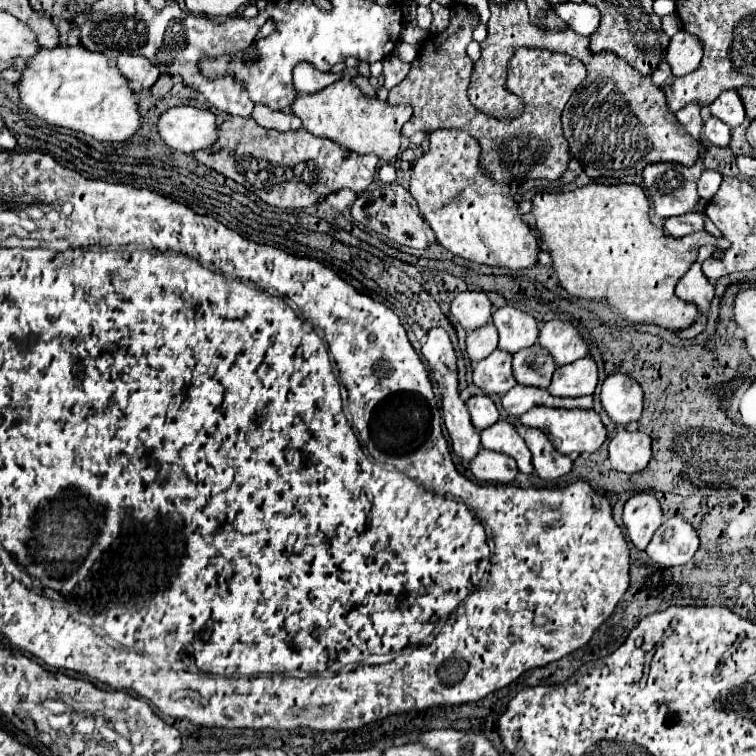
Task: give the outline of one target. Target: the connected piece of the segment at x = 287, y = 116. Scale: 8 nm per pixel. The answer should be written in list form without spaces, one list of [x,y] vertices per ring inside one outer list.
[[[256,105],[252,111],[252,117],[258,125],[266,127],[266,129],[278,129],[278,131],[290,131],[290,129],[298,129],[302,127],[300,119],[290,113],[290,111],[274,111],[268,109],[266,105]]]

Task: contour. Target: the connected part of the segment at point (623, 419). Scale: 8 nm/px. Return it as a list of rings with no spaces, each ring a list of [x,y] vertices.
[[[610,375],[602,383],[600,401],[608,417],[616,425],[630,425],[642,415],[642,389],[626,375]]]

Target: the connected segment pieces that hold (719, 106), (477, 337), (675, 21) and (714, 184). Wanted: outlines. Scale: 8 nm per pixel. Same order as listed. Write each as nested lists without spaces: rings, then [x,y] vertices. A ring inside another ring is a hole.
[[[738,91],[720,93],[720,97],[710,105],[710,113],[714,117],[718,117],[720,121],[724,121],[726,125],[730,125],[730,127],[740,125],[746,119],[744,103],[742,103]]]
[[[492,323],[484,325],[482,329],[470,331],[466,337],[466,353],[474,363],[486,359],[496,347],[498,347],[498,337],[496,337],[496,327]]]
[[[672,13],[672,15],[666,15],[662,17],[662,27],[664,31],[672,37],[676,31],[680,31],[680,19],[678,19],[678,13]]]
[[[714,169],[702,171],[702,177],[698,181],[698,195],[708,201],[712,195],[716,195],[720,183],[722,183],[722,175],[718,171],[714,171]]]

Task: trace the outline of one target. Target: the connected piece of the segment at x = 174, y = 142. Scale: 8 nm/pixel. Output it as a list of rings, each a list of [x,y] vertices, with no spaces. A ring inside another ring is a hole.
[[[190,105],[170,107],[158,117],[158,133],[168,147],[194,153],[216,141],[216,115]]]

